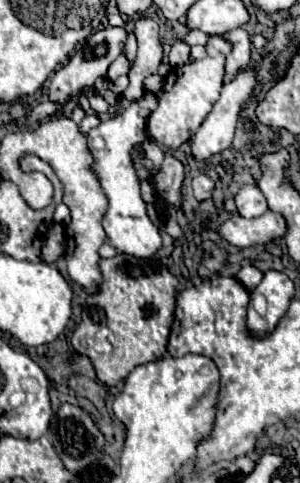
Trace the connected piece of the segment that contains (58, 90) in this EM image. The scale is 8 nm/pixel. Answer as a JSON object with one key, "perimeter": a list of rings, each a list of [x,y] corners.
{"perimeter":[[[103,28],[97,30],[95,34],[91,34],[91,38],[87,40],[85,48],[79,50],[75,56],[71,56],[71,60],[59,68],[55,72],[55,76],[51,78],[49,84],[49,100],[57,102],[57,104],[65,104],[69,102],[73,96],[77,96],[81,90],[85,90],[87,86],[91,86],[97,78],[107,74],[109,64],[123,52],[123,44],[127,40],[127,30],[125,28]]]}

